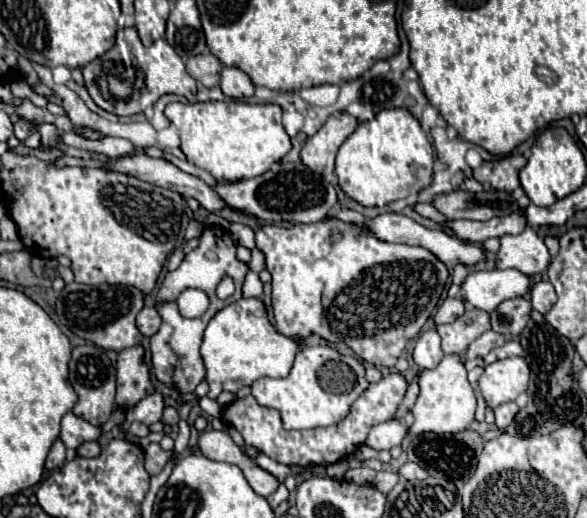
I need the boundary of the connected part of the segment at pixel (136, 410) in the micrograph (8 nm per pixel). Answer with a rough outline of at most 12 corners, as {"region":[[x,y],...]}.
{"region":[[147,395],[127,411],[123,431],[133,421],[151,425],[161,421],[163,397]]}

